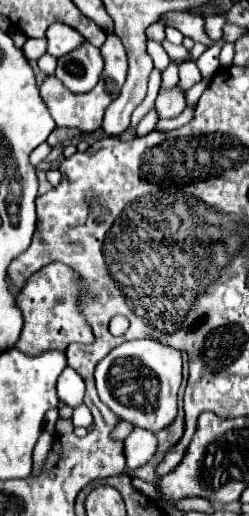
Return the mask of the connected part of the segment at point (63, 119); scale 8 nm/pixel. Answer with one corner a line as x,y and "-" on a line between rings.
108,35
107,42
104,42
100,52
105,62
103,74
99,78
97,86
93,90
89,90
87,94
73,94
69,88
63,86
63,82
57,76
45,76
45,80
41,84
41,98
45,100
57,126
79,128
83,132
95,132
101,128
105,108
121,94
121,88
123,88
125,76
127,76
127,54
121,40
115,35

